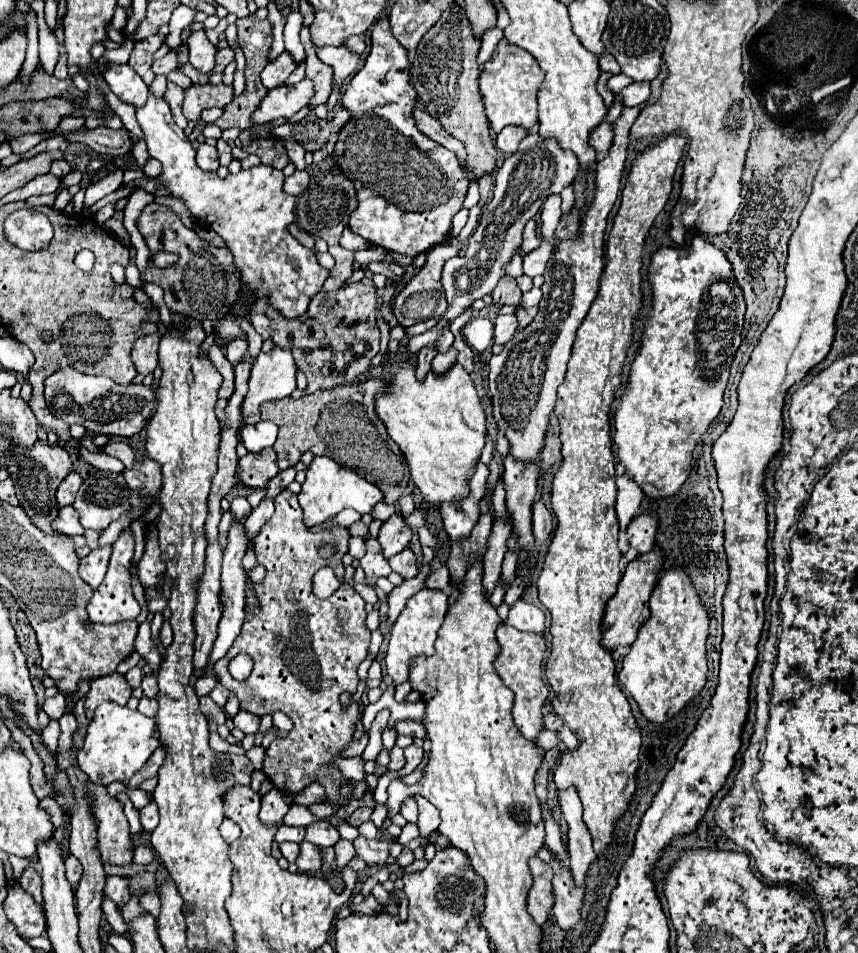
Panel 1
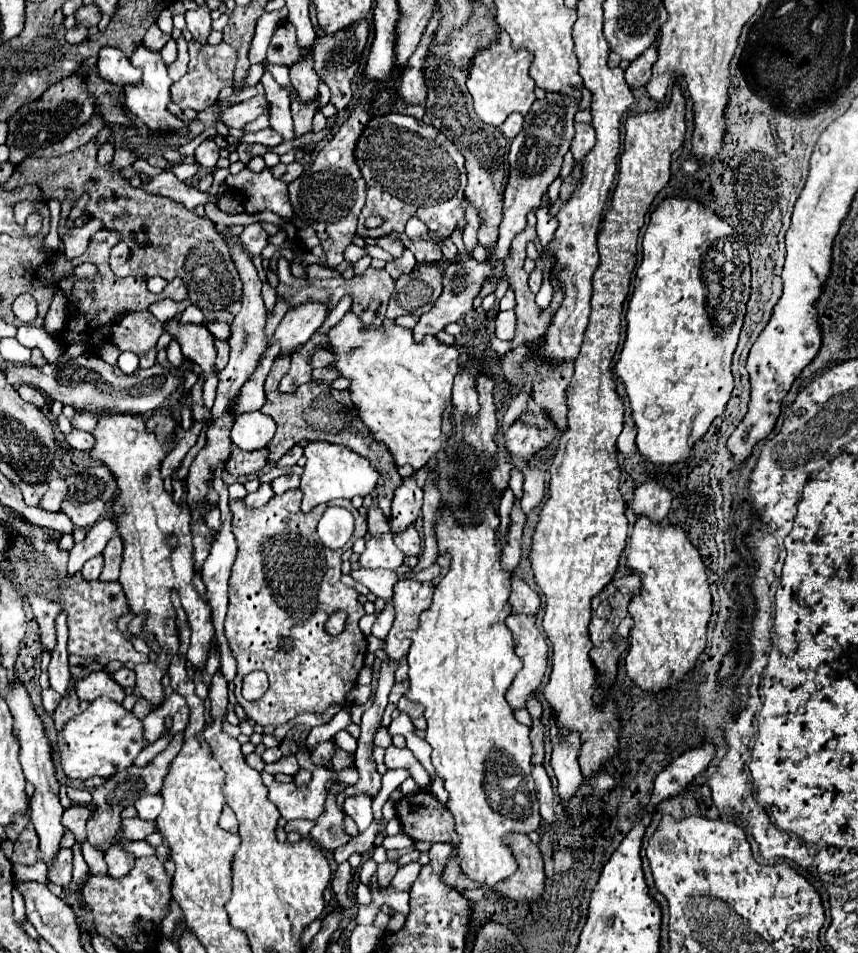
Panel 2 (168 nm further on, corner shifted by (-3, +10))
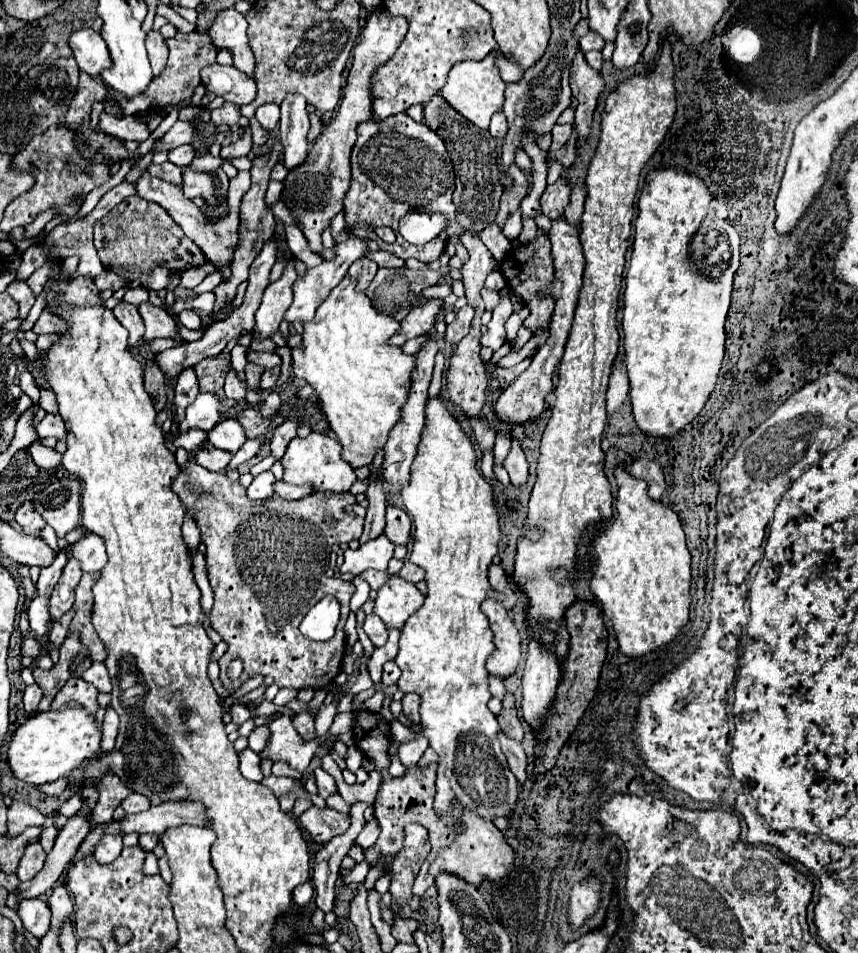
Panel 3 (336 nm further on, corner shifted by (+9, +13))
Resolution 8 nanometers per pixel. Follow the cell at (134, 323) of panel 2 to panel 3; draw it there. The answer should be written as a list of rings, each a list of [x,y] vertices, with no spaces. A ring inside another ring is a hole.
[[[118,303],[114,309],[114,315],[116,319],[128,329],[130,337],[128,337],[128,345],[130,349],[144,337],[144,323],[140,319],[140,313],[138,313],[138,307],[130,305],[130,303]]]

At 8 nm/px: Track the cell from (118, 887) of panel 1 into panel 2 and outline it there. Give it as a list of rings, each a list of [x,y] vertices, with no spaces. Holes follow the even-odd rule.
[[[118,844],[106,850],[104,860],[108,864],[108,874],[112,878],[122,878],[124,874],[128,874],[128,870],[132,870],[132,864],[134,864],[134,856]]]

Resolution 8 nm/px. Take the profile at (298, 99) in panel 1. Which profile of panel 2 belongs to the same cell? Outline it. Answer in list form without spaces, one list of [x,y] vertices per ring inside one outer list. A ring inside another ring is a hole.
[[[254,96],[246,102],[226,108],[222,112],[222,124],[226,128],[244,128],[248,122],[256,120],[266,110],[266,106],[268,102],[264,102],[264,96]]]

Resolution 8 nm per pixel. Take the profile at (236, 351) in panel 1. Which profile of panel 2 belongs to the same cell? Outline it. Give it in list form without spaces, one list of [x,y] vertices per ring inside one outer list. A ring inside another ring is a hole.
[[[212,320],[212,322],[206,322],[206,328],[212,332],[212,336],[216,336],[216,338],[220,338],[220,340],[226,340],[228,334],[230,334],[230,326],[228,326],[226,322],[216,322],[216,320]]]

